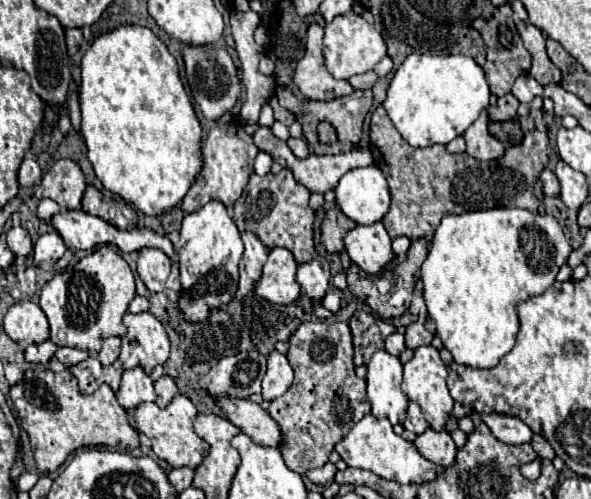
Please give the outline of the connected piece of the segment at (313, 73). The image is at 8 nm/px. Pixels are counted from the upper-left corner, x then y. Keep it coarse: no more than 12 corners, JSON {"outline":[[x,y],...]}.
{"outline":[[323,28],[307,30],[307,52],[293,82],[309,100],[353,92],[323,62]]}

